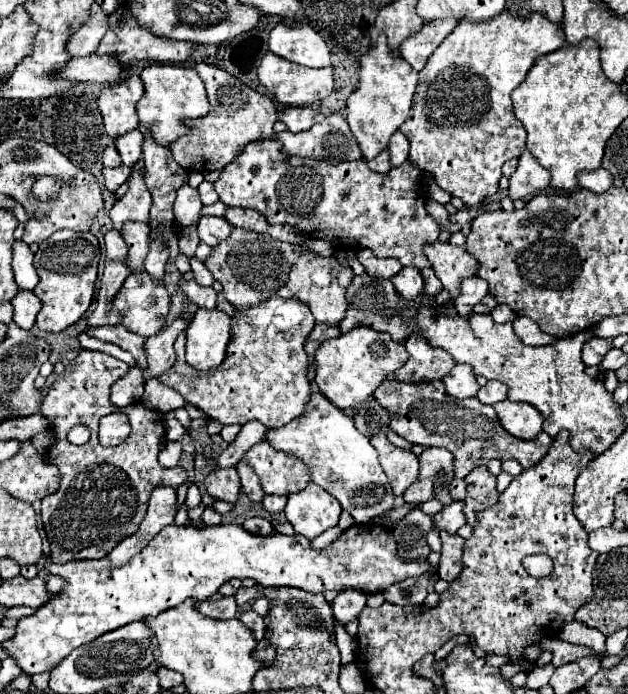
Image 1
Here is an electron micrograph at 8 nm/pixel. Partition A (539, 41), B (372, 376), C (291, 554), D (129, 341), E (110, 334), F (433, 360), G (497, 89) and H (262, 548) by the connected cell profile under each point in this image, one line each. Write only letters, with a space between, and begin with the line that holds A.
A G
B
C H
D E
F

